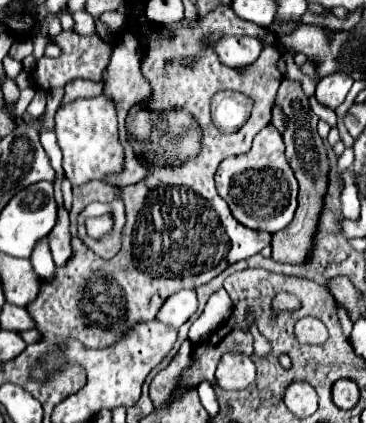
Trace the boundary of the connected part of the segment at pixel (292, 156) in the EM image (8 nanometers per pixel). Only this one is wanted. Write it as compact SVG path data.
M284 79L280 83L278 93L276 93L274 105L286 107L286 115L290 117L290 121L296 121L296 125L290 125L282 133L282 139L286 145L286 159L288 159L288 163L290 163L290 167L300 183L300 195L298 195L298 209L296 209L292 223L284 231L278 231L272 235L272 259L278 263L288 263L288 265L306 265L308 255L312 251L312 241L314 241L314 235L318 229L320 213L324 207L324 195L328 191L330 161L328 161L324 141L316 131L318 117L314 113L310 113L308 97L304 95L300 83Z

